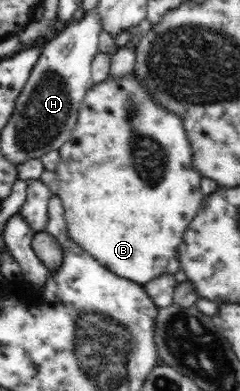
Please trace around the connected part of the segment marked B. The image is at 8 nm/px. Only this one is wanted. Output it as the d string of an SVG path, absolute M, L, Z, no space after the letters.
M129 72L124 74L124 76L118 76L118 78L108 76L102 83L93 82L86 91L78 112L76 126L74 126L70 138L66 140L58 151L60 153L60 160L58 160L55 170L59 178L57 193L61 198L62 205L64 205L64 218L67 228L69 228L69 238L86 250L92 258L97 260L107 270L132 282L144 285L154 280L154 278L158 278L161 274L166 273L168 263L173 258L176 258L178 248L183 242L183 236L186 230L188 230L188 226L190 226L190 221L200 210L204 196L200 189L202 176L193 170L193 150L191 150L189 138L185 130L183 130L183 121L180 122L180 118L174 118L174 114L166 112L164 108L158 110L153 96L143 86L141 78L135 78Z

